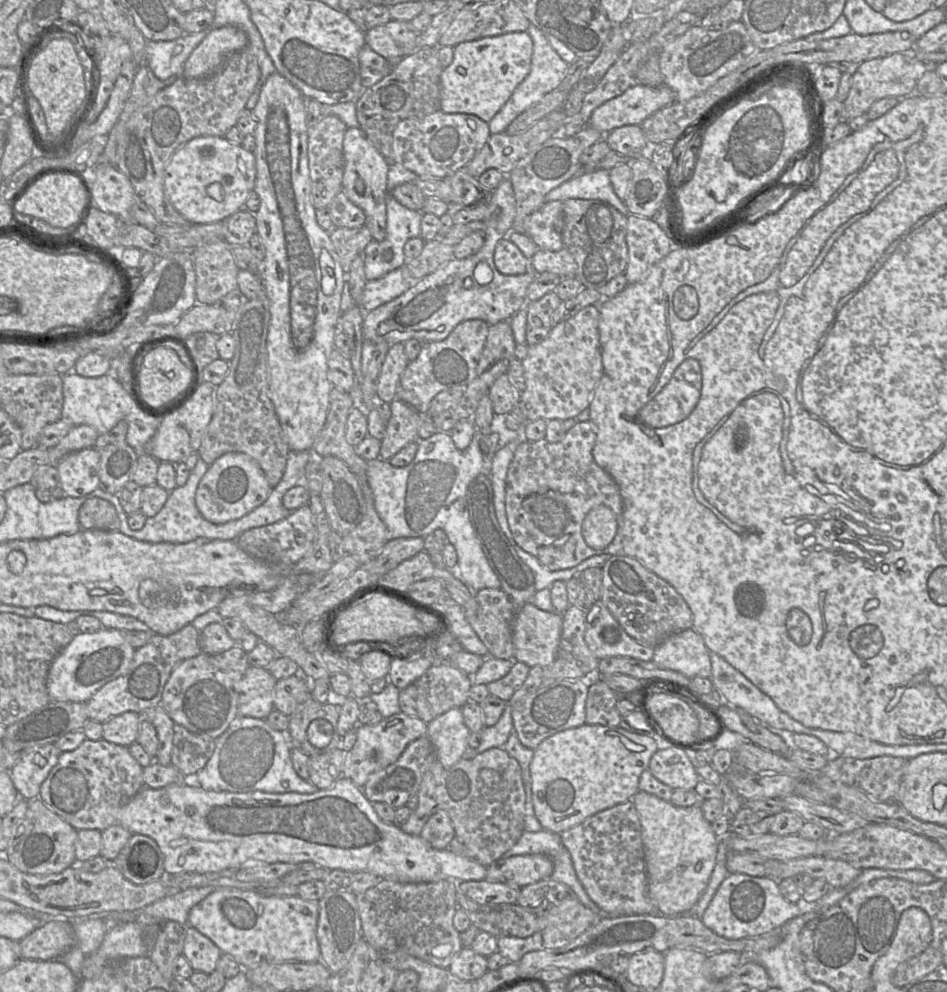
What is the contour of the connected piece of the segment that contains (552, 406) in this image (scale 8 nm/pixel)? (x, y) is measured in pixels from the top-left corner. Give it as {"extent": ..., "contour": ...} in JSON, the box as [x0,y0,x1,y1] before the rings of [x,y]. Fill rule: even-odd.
{"extent":[520,305,603,422],"contour":[[[589,305],[573,317],[554,325],[542,342],[528,347],[522,360],[526,388],[520,396],[520,402],[526,408],[527,422],[537,419],[566,420],[576,417],[589,407],[592,394],[603,373],[599,322],[598,305]]]}

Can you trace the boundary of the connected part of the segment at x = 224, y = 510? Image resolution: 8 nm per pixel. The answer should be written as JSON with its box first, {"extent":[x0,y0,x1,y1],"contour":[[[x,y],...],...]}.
{"extent":[196,452,272,524],"contour":[[[228,452],[212,463],[196,490],[196,506],[209,522],[223,524],[248,514],[268,498],[272,487],[258,463],[247,454]]]}

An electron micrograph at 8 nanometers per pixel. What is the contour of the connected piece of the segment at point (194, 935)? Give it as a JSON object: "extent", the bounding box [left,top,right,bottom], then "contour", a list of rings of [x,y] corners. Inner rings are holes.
{"extent":[183,926,222,974],"contour":[[[186,926],[183,956],[196,972],[211,974],[222,951],[209,938],[191,926]]]}

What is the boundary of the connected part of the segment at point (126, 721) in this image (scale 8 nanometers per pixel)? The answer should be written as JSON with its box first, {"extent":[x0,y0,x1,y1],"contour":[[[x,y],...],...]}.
{"extent":[102,711,141,747],"contour":[[[128,711],[114,716],[103,723],[102,739],[129,747],[137,741],[141,713]]]}

